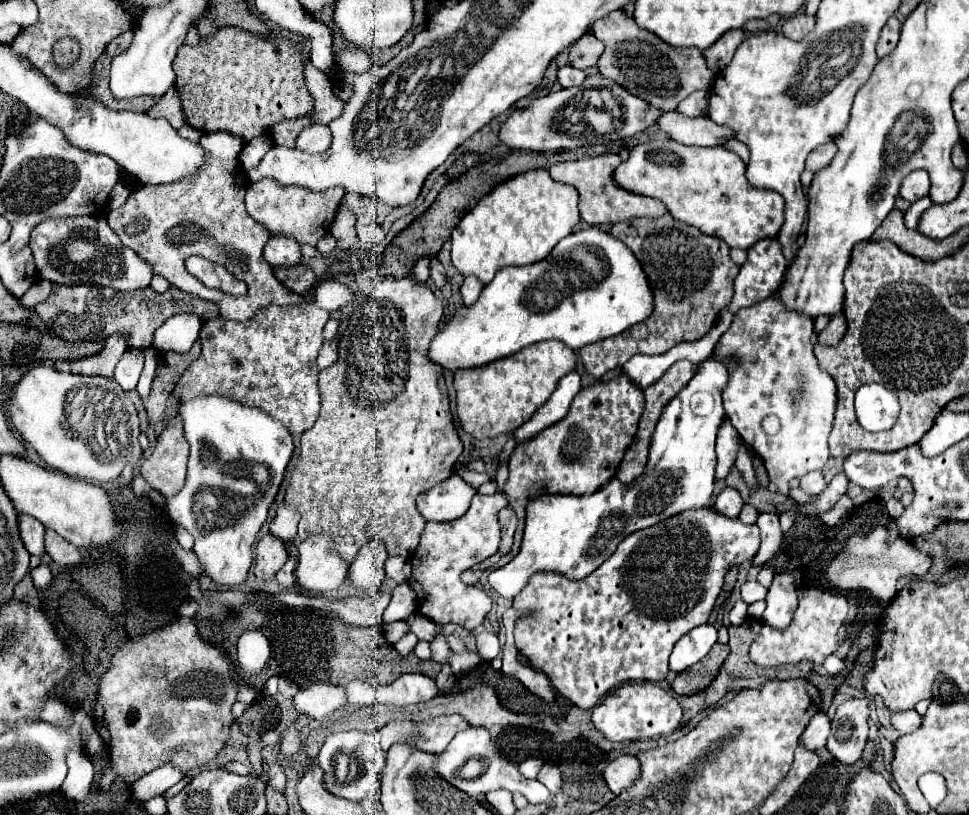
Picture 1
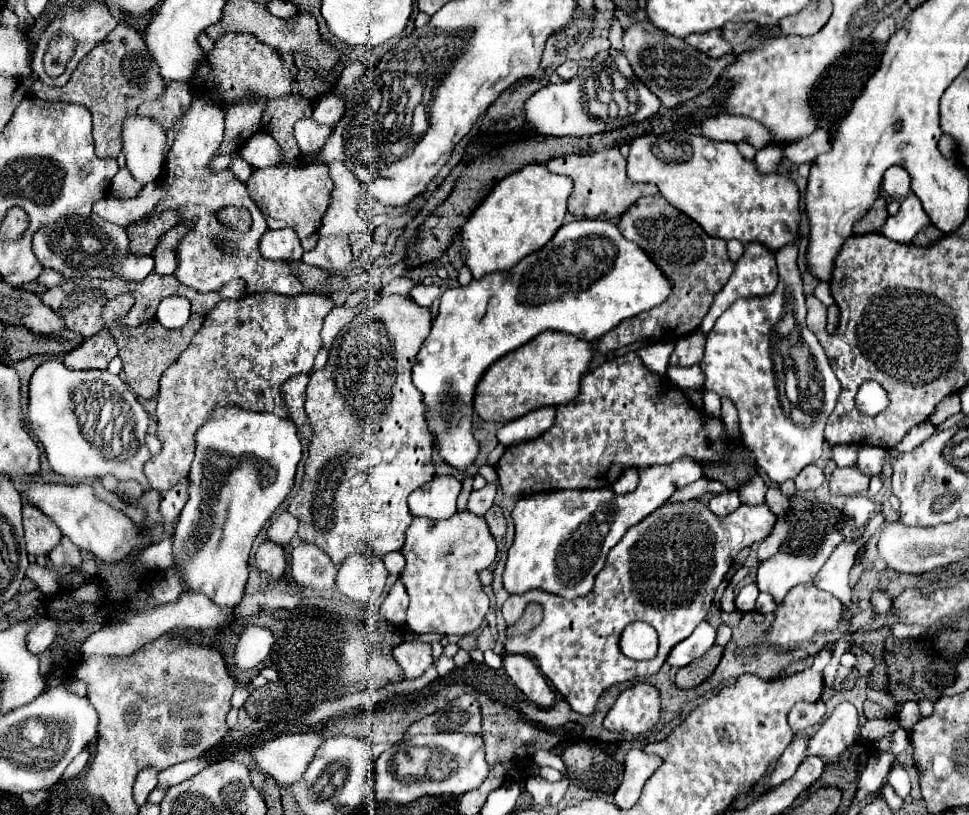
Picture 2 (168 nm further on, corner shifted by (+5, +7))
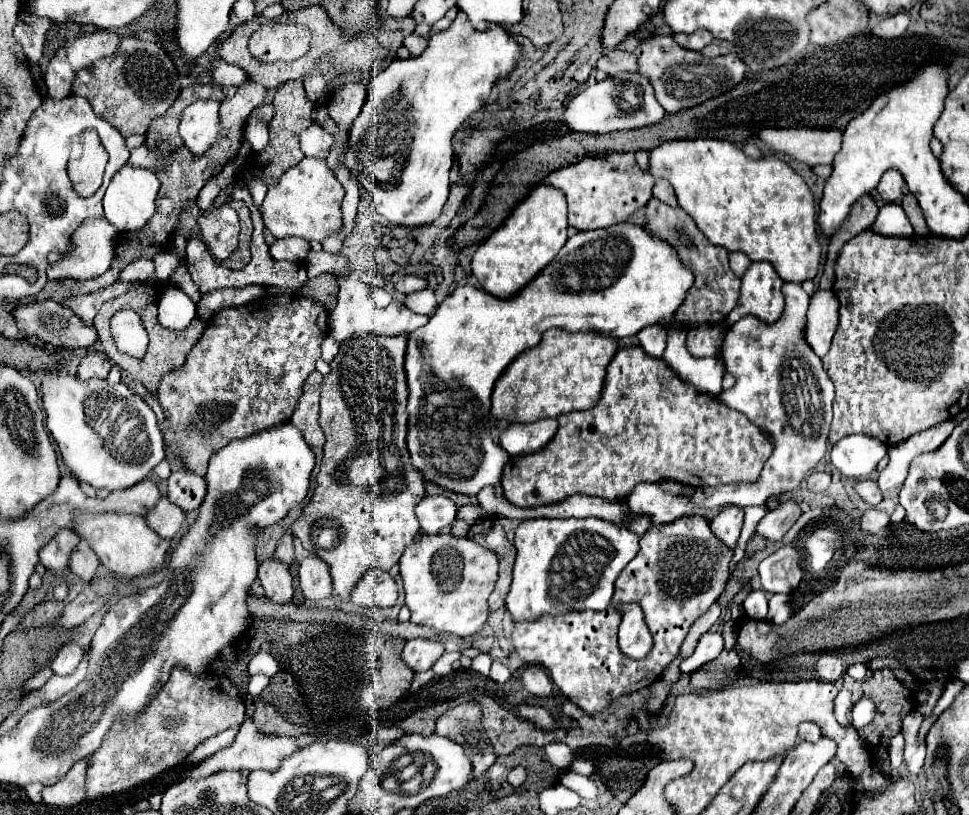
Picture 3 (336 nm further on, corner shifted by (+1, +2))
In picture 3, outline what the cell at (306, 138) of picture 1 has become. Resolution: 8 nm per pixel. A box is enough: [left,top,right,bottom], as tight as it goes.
[301,123,333,159]

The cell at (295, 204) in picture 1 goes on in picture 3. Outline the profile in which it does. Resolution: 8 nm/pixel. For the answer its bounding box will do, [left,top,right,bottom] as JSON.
[261,159,345,241]

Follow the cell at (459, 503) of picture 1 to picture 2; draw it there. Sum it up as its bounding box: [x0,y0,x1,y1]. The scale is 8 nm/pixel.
[409,476,461,520]

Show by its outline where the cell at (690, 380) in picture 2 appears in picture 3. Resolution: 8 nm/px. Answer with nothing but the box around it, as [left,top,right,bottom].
[405,223,725,495]

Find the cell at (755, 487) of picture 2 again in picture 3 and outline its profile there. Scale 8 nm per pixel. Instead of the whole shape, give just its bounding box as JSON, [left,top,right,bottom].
[501,347,773,507]

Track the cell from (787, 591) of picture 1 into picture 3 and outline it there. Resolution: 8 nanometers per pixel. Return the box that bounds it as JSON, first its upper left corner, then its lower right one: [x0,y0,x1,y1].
[759,547,803,593]

